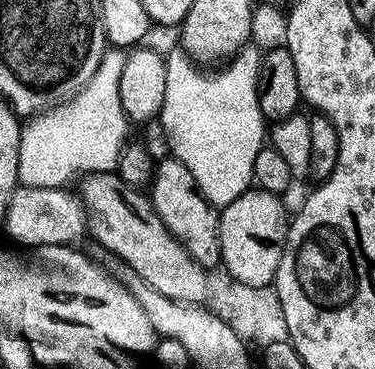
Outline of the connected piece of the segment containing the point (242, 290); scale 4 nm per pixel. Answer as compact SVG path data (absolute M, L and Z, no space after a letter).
M222 266L210 267L207 270L207 297L212 311L225 320L243 341L262 348L280 340L288 340L288 324L274 285L241 284Z

